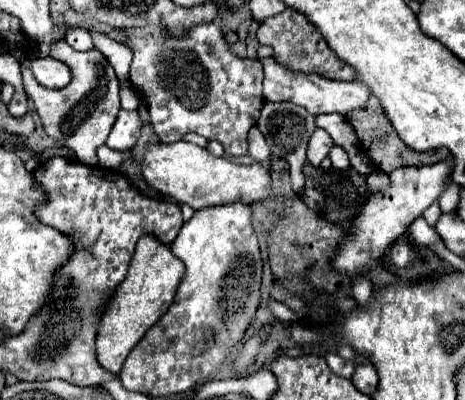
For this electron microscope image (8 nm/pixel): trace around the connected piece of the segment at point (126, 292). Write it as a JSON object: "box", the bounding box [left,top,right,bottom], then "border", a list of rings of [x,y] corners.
{"box":[96,235,184,373],"border":[[[144,235],[138,241],[128,273],[124,281],[116,287],[114,297],[100,319],[100,327],[96,335],[96,351],[98,351],[98,361],[104,369],[108,369],[110,373],[120,371],[132,347],[172,305],[182,275],[184,275],[184,263],[170,251],[170,245],[160,243],[154,235]]]}

